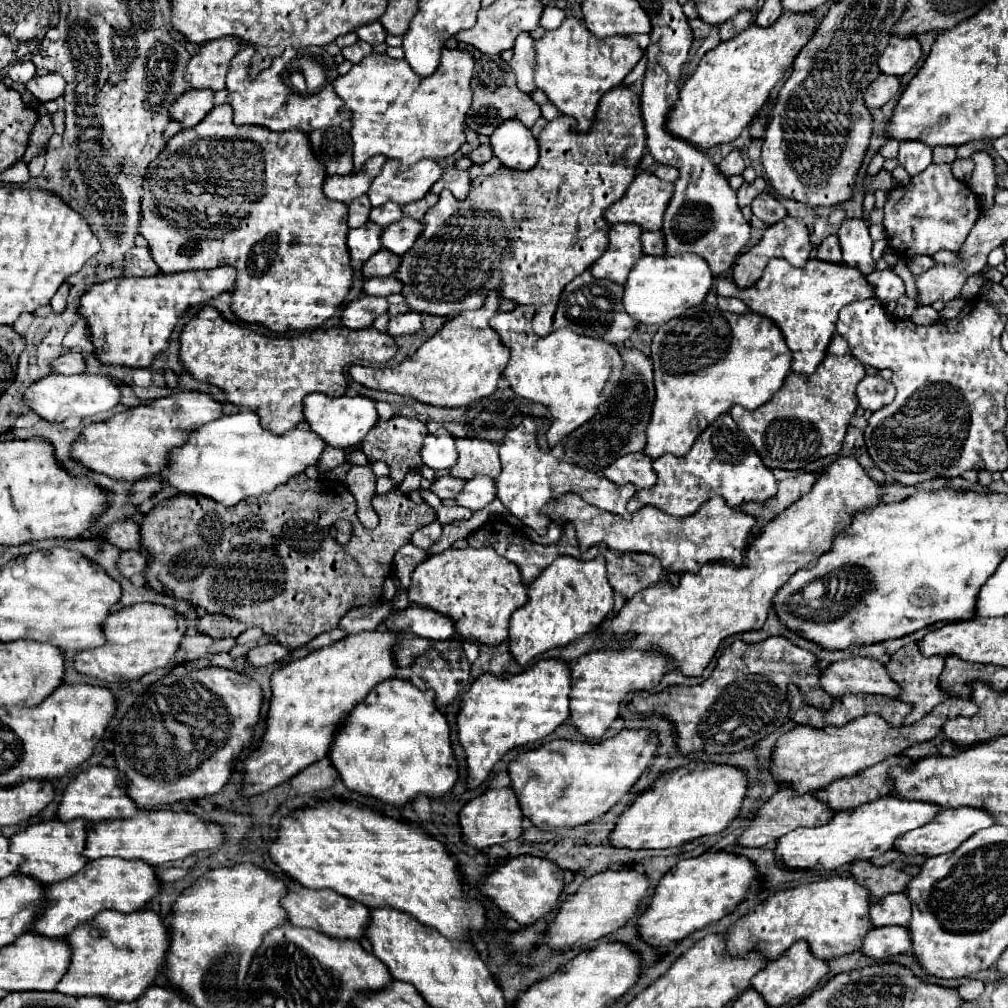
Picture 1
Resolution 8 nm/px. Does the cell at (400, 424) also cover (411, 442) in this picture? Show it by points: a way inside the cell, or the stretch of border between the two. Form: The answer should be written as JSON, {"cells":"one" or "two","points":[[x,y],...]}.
{"cells":"one","points":[[413,430]]}

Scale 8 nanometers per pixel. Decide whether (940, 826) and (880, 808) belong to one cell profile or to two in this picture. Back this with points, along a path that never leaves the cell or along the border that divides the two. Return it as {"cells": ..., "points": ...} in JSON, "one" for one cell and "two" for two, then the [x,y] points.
{"cells":"two","points":[[895,842],[897,837],[900,837],[903,833],[908,833],[908,830],[917,829],[917,827],[932,821],[933,817],[936,817],[942,808]]}

